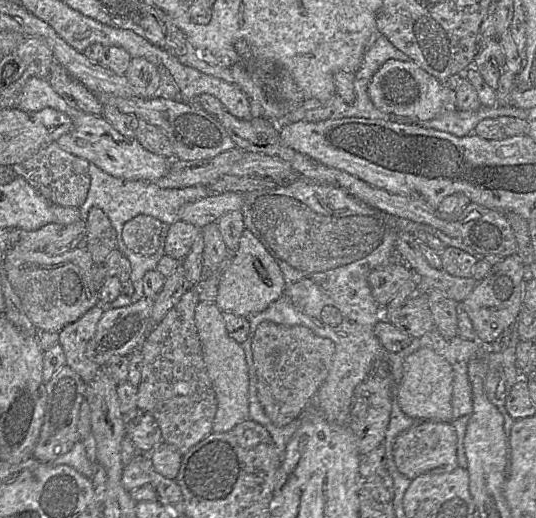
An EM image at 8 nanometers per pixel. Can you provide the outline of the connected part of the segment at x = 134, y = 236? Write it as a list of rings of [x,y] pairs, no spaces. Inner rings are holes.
[[[149,215],[135,216],[124,224],[122,240],[131,251],[151,256],[160,246],[162,224],[163,222]]]

